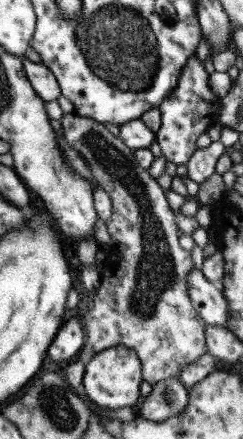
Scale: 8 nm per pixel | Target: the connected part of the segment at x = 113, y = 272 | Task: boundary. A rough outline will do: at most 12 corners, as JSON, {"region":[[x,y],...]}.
{"region":[[102,123],[59,134],[106,192],[76,359],[122,345],[142,381],[207,348],[165,190]]}

